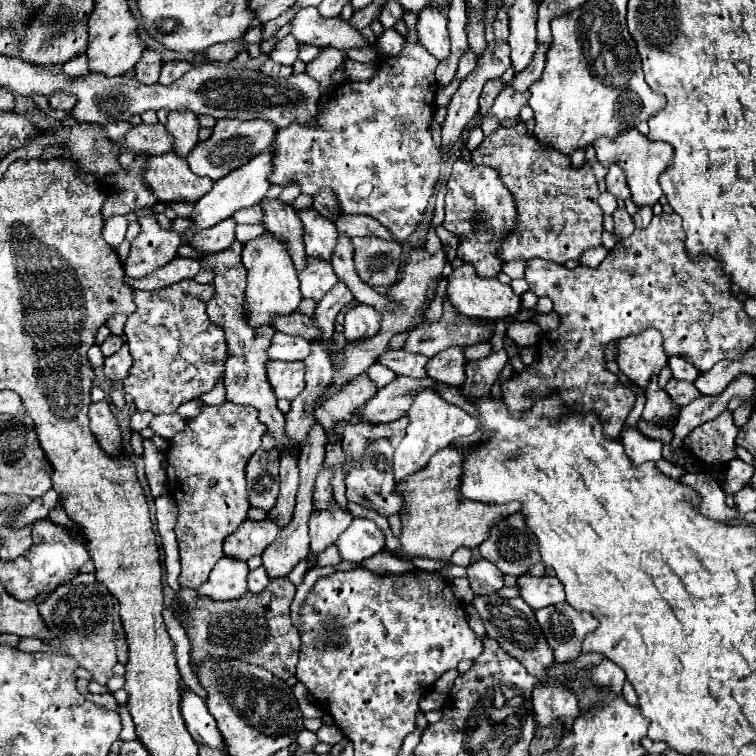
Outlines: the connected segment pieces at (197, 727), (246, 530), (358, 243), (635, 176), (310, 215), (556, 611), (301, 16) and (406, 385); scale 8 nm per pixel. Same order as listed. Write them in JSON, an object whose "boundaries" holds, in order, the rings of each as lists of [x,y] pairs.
{"boundaries":[[[[189,689],[181,699],[181,715],[185,719],[187,731],[191,733],[191,737],[199,745],[207,745],[207,747],[215,747],[215,749],[225,751],[225,743],[219,735],[213,715],[209,715],[209,711],[207,711],[205,701]]],[[[247,519],[235,533],[231,533],[225,539],[223,551],[227,557],[247,561],[253,555],[263,553],[265,547],[273,543],[277,533],[279,533],[279,527],[269,519],[265,519],[265,521],[249,521]]],[[[355,237],[355,269],[367,285],[391,285],[401,267],[401,243],[379,237]]],[[[635,127],[633,129],[625,129],[619,135],[615,135],[615,139],[597,139],[595,141],[595,151],[597,151],[597,159],[603,167],[623,167],[625,175],[627,175],[627,185],[631,189],[631,199],[641,207],[641,205],[655,205],[659,201],[659,197],[663,195],[657,177],[669,167],[671,157],[673,157],[673,147],[665,141],[651,141],[645,135],[641,135]]],[[[313,207],[299,209],[297,215],[303,221],[303,241],[305,241],[307,255],[329,261],[337,241],[335,225],[329,219],[321,217]]],[[[569,603],[549,605],[535,611],[541,631],[553,649],[555,663],[569,663],[581,655],[581,643],[589,631],[597,627],[591,613],[575,611]]],[[[299,7],[295,19],[291,19],[291,35],[299,39],[299,43],[309,43],[315,47],[337,47],[347,51],[351,47],[365,47],[365,37],[351,27],[349,21],[341,21],[339,17],[325,19],[319,15],[317,7]]],[[[395,377],[389,385],[377,389],[375,397],[371,397],[365,405],[361,405],[355,415],[363,423],[389,423],[399,419],[411,407],[415,395],[425,387],[433,387],[429,377],[411,379],[411,377]]]]}

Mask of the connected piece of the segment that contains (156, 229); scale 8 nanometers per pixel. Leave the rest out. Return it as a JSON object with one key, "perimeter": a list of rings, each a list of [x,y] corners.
{"perimeter":[[[153,215],[137,217],[141,233],[131,243],[130,252],[123,264],[125,273],[133,279],[141,279],[147,273],[169,263],[181,245],[181,235],[159,227]]]}

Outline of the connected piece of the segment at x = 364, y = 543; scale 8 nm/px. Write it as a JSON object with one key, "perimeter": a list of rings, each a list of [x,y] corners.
{"perimeter":[[[353,519],[353,523],[335,541],[343,561],[361,563],[363,559],[385,549],[385,537],[381,529],[369,519]]]}

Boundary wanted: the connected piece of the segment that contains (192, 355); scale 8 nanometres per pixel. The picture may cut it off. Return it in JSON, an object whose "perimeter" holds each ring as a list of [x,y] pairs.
{"perimeter":[[[193,279],[155,291],[133,289],[137,311],[129,315],[125,325],[133,367],[123,387],[139,411],[151,411],[155,415],[173,413],[181,403],[197,399],[223,379],[227,341],[223,329],[207,319],[205,301],[211,295],[213,287],[199,285]]]}

